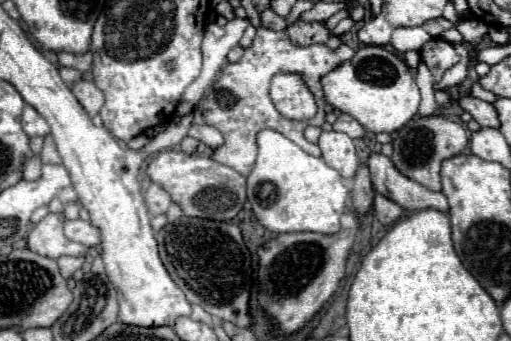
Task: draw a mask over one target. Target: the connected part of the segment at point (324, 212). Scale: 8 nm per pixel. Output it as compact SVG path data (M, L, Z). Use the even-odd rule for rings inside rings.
M270 128L258 132L258 158L248 176L246 192L260 224L276 234L304 230L336 234L350 196L338 170L330 168L322 158L306 154L292 140Z

